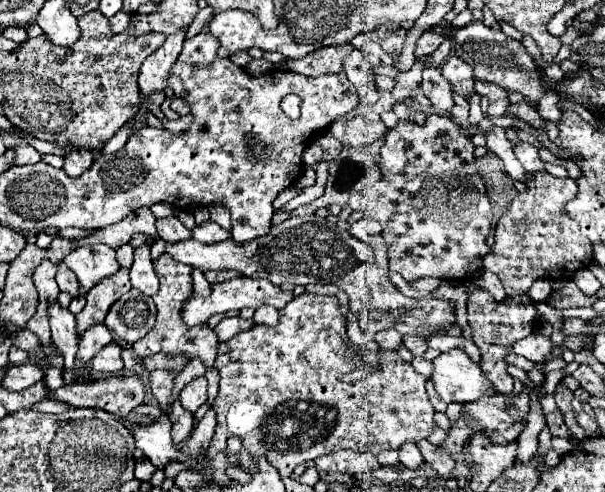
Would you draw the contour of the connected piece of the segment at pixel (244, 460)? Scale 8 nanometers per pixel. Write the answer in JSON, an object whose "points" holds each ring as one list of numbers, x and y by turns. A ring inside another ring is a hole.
{"points":[[301,294,297,298,293,298,279,314,279,322,277,326,253,326,251,330,247,332,241,332,237,334,235,338,227,340,227,342,219,342,219,352,217,352,217,360,215,360,215,368,219,370,219,394,213,402,213,410,217,412,217,428,215,428,215,436,211,440,211,448,209,448,209,456,215,456,217,452,221,452,225,448,225,440,229,436,239,436,243,440,243,446,245,450,241,452,241,456,237,456,237,460,241,462,241,466,249,470,249,462,253,462,255,458,259,456,265,456,281,476,291,476,291,472,299,466,299,464,305,464,309,460,315,460,317,456,323,456,323,454,331,454,331,452,337,452,337,450,343,450,343,448,351,448,355,452,371,452,371,454,379,454,387,448,393,448,397,450,403,442,419,442,423,438,427,438,431,434,431,430,435,428,435,410,425,394,425,382,427,378,423,374,419,374,411,362,405,362,401,360,401,356,397,354,397,350,377,350,377,356,379,356,379,362,375,368,371,368,367,364,367,352,349,340,347,336,347,320,345,316,341,314,339,310,339,302,335,296,317,296,317,294]]}

